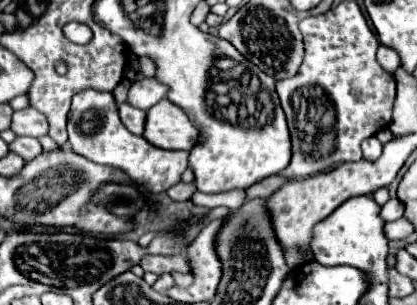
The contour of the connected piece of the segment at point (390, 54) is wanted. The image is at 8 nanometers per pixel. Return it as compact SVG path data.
M381 44L379 50L377 50L377 62L379 62L387 72L391 72L391 74L395 74L395 72L397 72L395 68L401 66L397 52L391 50L391 48L387 48L387 46L383 46L383 44Z

